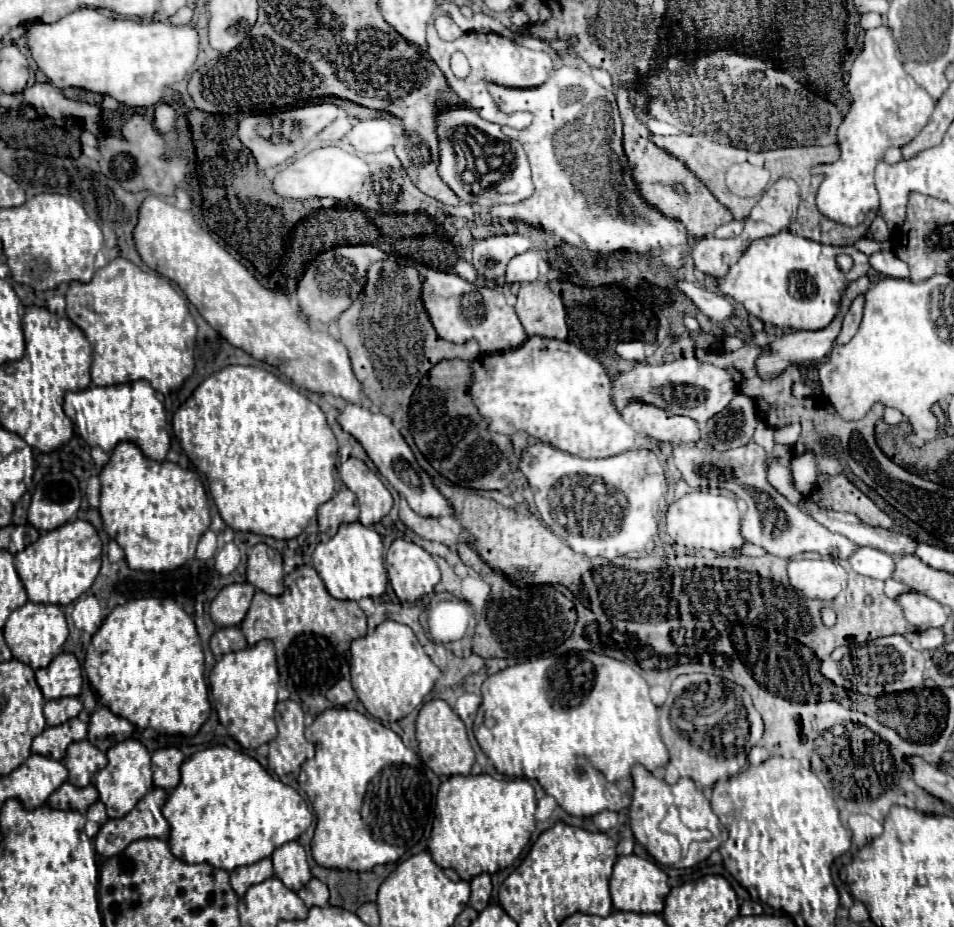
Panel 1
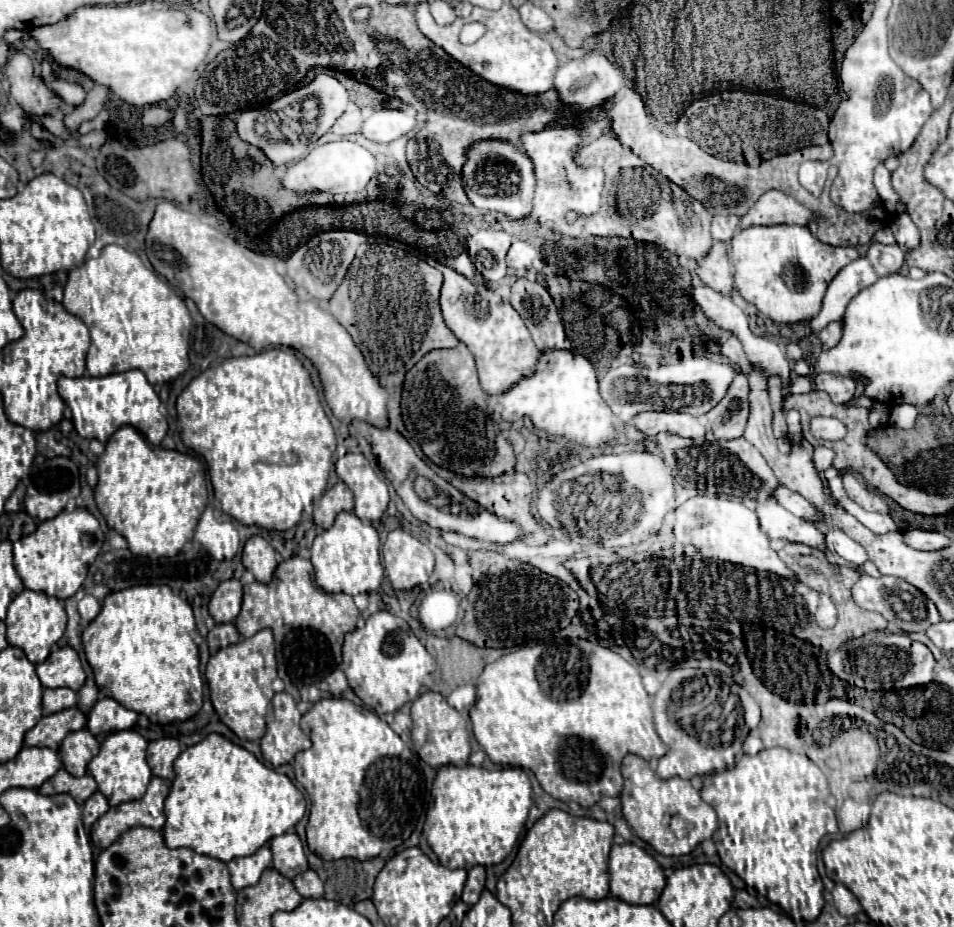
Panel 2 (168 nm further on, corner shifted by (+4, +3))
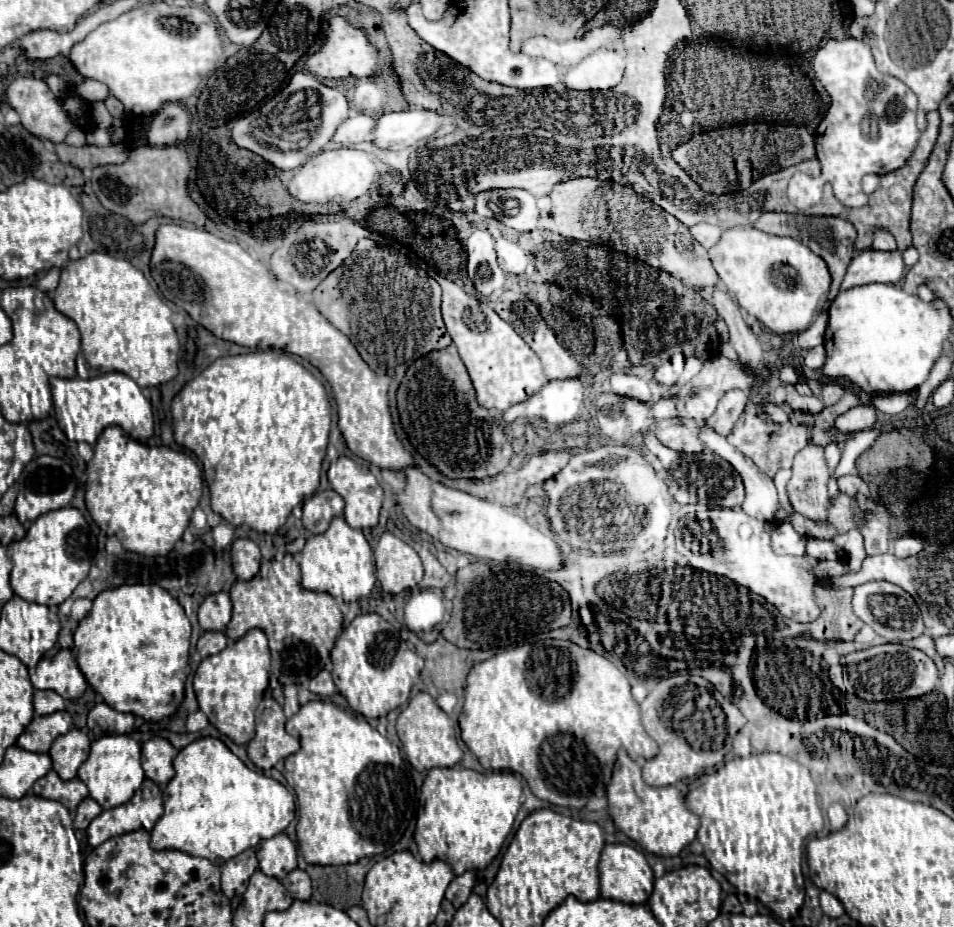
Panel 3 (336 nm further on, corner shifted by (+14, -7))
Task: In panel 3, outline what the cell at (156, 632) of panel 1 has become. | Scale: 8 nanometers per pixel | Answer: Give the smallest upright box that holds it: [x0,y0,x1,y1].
[75,585,191,721]

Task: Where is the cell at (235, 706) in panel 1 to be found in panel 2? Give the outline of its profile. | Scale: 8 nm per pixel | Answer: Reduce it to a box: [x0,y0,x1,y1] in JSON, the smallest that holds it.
[204,629,277,741]

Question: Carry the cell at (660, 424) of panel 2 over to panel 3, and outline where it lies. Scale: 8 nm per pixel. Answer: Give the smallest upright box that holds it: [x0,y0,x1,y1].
[655,425,703,453]

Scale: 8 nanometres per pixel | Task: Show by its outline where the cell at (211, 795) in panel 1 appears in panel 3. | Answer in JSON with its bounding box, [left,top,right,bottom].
[151,737,295,865]

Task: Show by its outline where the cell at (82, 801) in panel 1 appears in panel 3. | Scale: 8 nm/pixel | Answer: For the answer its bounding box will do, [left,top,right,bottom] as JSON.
[33,771,89,813]

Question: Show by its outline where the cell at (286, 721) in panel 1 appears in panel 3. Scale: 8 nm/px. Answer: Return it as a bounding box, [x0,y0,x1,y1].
[247,697,299,771]

